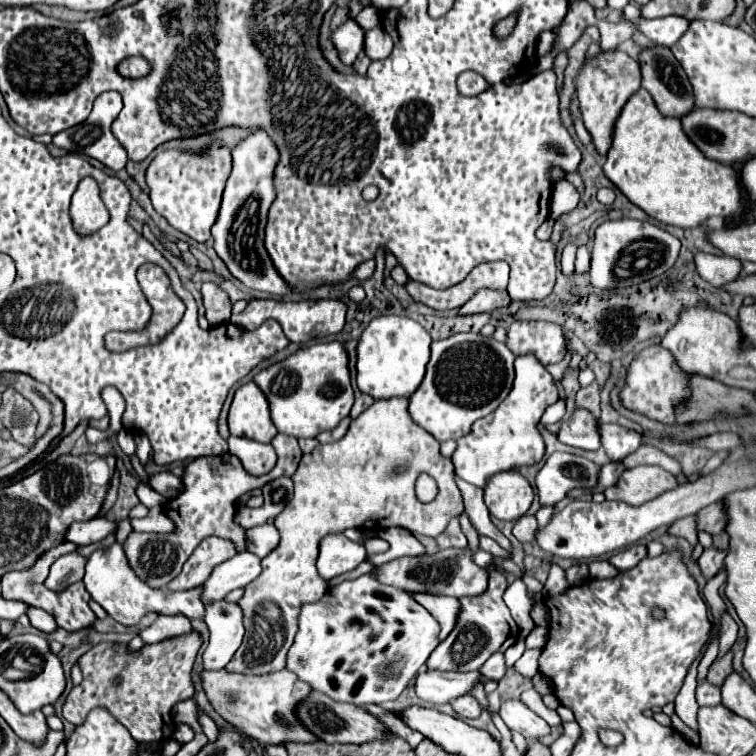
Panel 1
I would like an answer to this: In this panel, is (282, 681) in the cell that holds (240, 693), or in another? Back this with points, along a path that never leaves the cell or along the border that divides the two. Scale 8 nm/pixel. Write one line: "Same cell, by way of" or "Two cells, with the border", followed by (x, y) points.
Same cell, by way of (261, 699)

